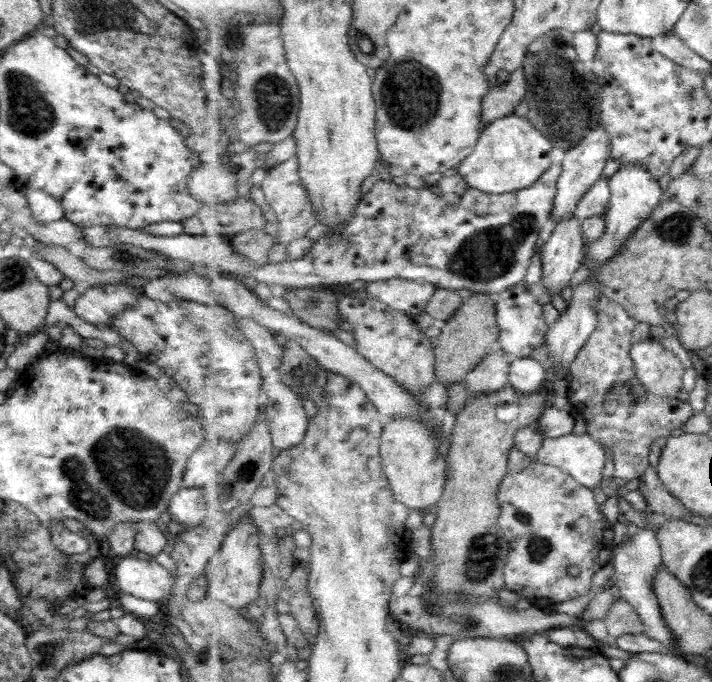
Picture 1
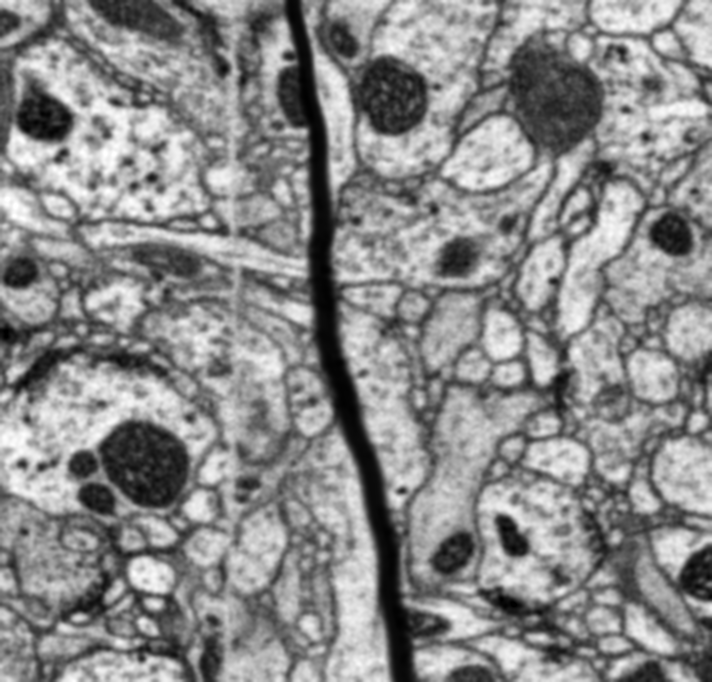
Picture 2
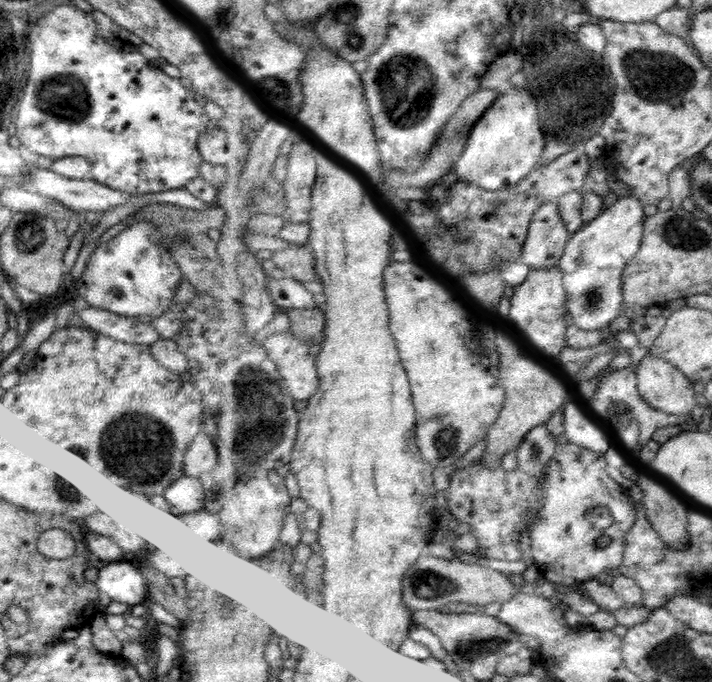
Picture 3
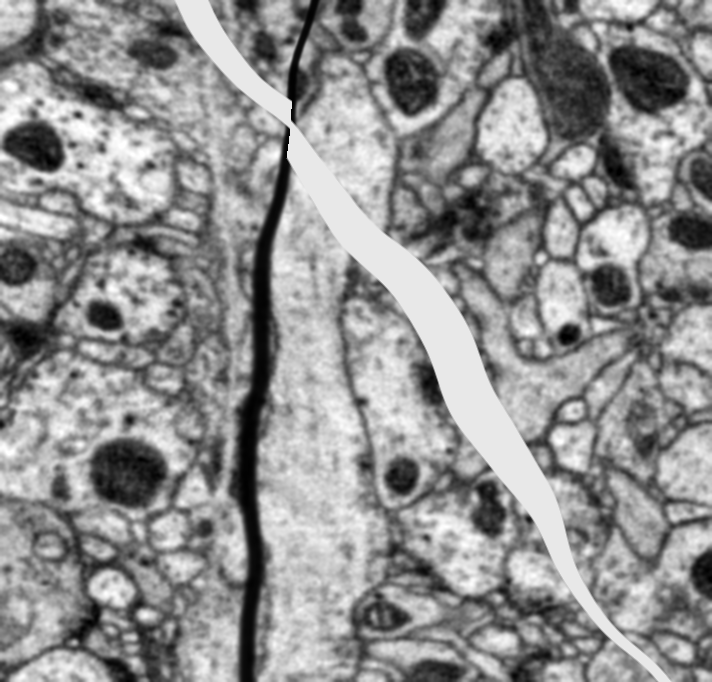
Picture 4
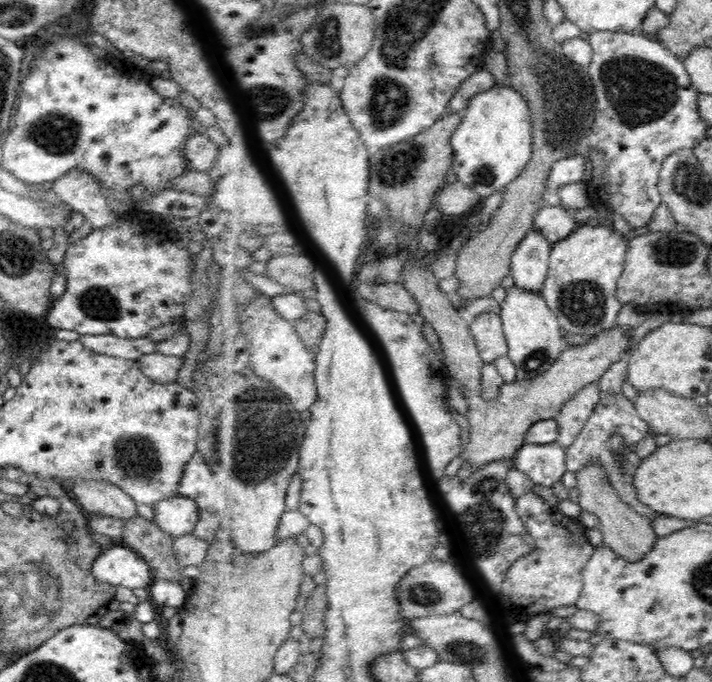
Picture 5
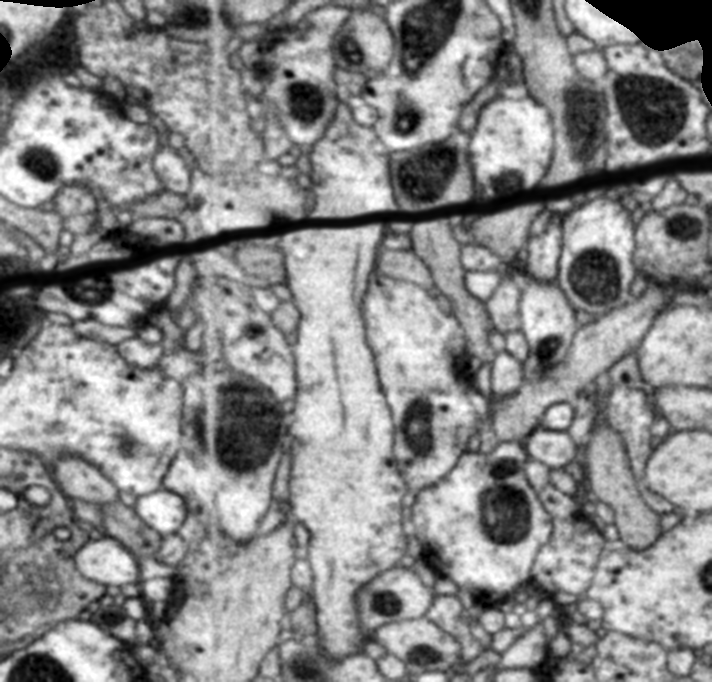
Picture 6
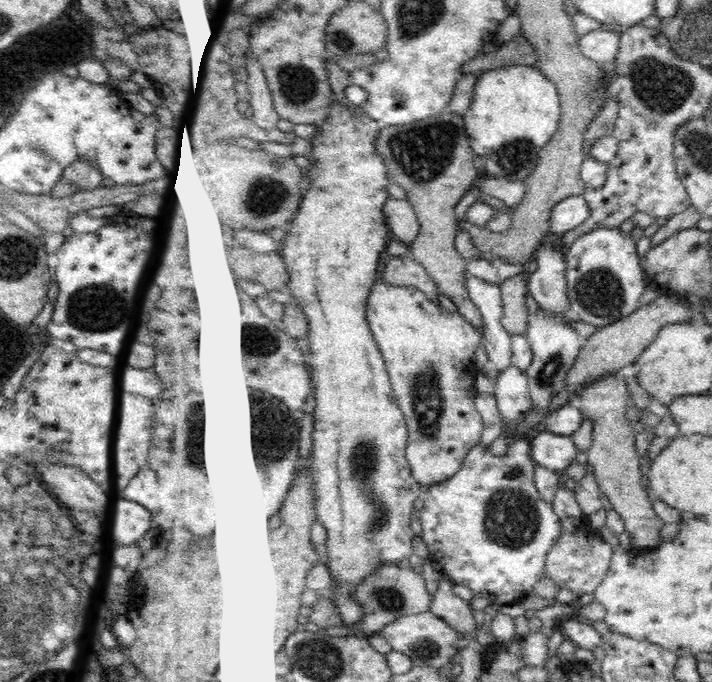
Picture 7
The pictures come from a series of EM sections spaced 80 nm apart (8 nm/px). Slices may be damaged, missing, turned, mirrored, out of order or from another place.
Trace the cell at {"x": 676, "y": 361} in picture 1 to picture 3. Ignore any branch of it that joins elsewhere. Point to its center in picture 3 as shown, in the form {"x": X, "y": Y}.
{"x": 668, "y": 390}

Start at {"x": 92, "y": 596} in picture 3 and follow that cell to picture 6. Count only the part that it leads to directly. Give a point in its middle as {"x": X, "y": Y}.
{"x": 18, "y": 581}

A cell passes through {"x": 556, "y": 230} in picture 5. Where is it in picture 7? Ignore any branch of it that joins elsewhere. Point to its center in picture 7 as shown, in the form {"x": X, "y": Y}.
{"x": 574, "y": 211}

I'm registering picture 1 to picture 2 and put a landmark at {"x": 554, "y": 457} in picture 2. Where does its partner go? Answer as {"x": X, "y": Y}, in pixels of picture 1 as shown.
{"x": 567, "y": 455}

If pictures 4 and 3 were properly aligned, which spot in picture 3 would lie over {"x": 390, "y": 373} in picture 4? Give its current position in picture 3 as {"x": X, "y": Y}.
{"x": 437, "y": 330}

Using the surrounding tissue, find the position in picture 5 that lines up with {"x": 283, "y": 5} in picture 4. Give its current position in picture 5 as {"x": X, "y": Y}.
{"x": 236, "y": 23}

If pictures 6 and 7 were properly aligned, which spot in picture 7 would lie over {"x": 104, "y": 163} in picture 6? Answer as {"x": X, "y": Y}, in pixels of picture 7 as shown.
{"x": 109, "y": 151}

